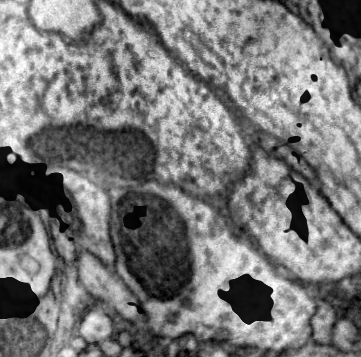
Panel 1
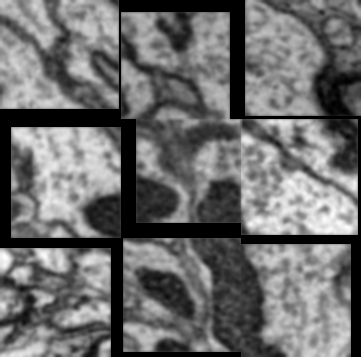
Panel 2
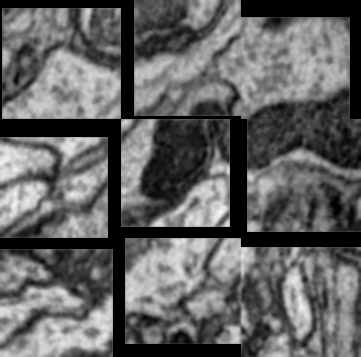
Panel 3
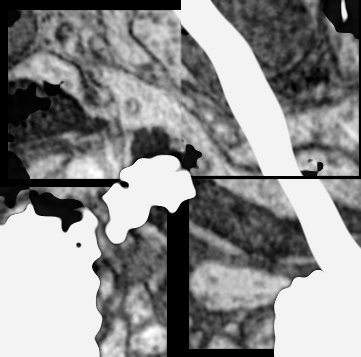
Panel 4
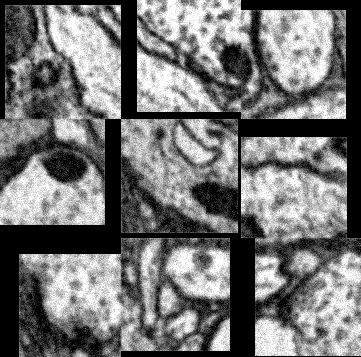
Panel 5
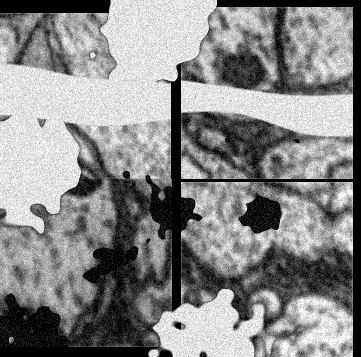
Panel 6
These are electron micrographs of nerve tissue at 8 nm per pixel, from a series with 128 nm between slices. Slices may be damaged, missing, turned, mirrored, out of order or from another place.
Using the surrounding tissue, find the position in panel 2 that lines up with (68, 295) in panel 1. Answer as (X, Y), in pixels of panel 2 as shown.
(70, 316)

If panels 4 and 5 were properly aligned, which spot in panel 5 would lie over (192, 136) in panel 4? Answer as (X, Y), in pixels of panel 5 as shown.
(198, 123)

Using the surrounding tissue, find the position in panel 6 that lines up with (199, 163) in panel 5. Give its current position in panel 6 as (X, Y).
(194, 188)

